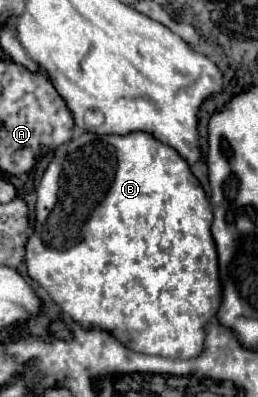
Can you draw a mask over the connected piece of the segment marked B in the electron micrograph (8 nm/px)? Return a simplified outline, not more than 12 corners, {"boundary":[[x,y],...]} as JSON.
{"boundary":[[146,132],[60,146],[28,274],[164,358],[222,304],[214,214]]}

